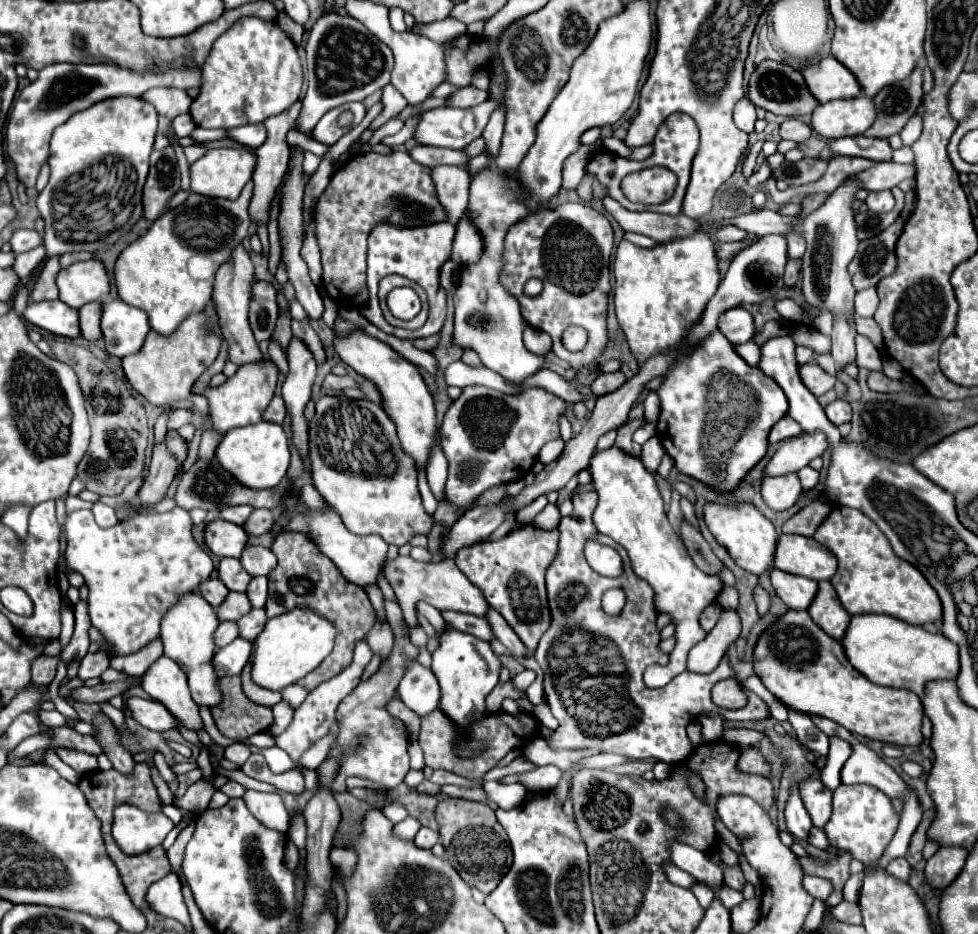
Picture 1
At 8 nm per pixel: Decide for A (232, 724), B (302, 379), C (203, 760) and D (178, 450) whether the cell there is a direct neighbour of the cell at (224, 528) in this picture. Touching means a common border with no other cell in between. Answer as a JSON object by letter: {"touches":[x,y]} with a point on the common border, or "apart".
{"A":"apart","B":"apart","C":"apart","D":"apart"}

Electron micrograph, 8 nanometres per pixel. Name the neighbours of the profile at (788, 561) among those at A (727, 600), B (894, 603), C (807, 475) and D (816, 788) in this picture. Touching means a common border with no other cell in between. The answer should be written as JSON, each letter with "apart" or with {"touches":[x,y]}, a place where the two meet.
{"A":"apart","B":{"touches":[831,553]},"C":"apart","D":"apart"}

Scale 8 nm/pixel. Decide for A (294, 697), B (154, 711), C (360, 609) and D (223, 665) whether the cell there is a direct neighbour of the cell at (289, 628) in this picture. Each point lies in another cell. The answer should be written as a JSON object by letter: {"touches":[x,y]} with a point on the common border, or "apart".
{"A":{"touches":[289,685]},"B":"apart","C":{"touches":[320,616]},"D":{"touches":[252,650]}}

